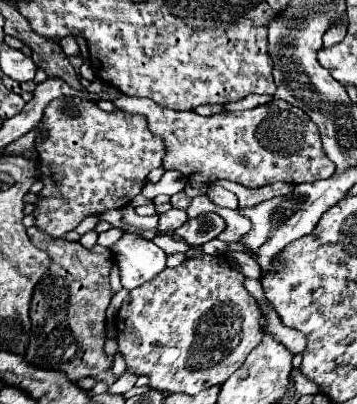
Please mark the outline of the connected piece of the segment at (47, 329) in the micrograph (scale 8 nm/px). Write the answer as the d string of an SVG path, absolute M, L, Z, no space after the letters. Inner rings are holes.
M30 226L28 236L38 248L50 254L52 264L32 296L32 338L24 354L26 360L38 368L60 370L72 382L110 370L114 360L104 352L104 326L106 308L112 300L108 284L108 272L114 264L112 250L100 244L94 248L84 248L80 242L50 238L50 234L42 234L38 226Z

